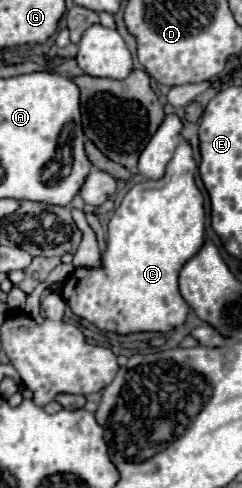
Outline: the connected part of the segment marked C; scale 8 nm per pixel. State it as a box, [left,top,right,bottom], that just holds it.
[61,142,205,334]

